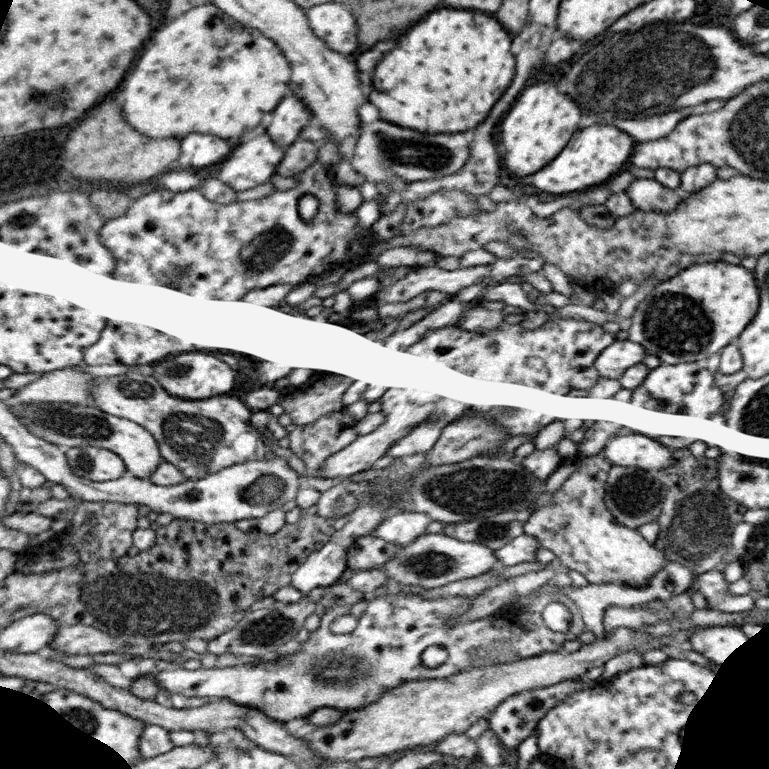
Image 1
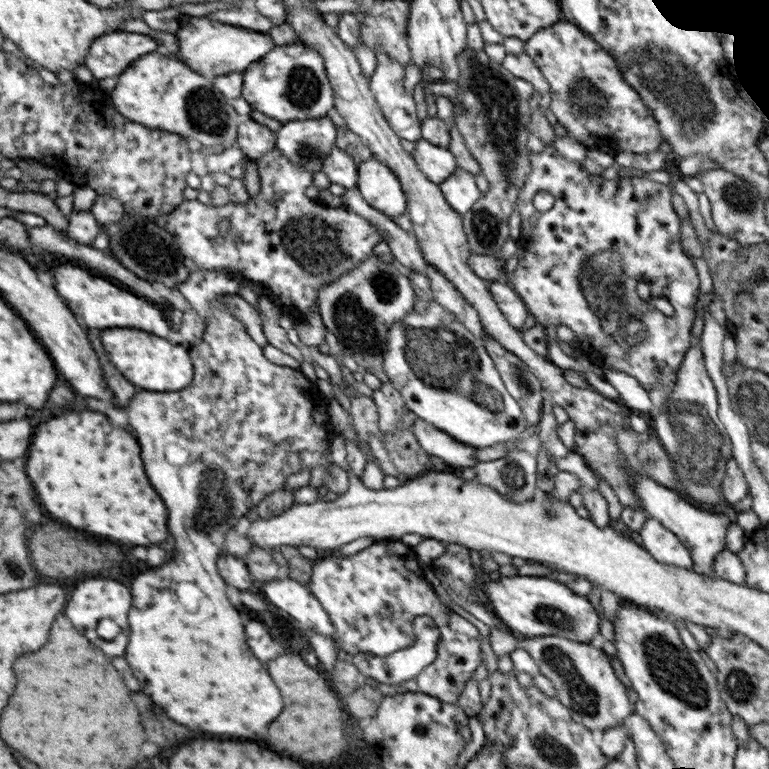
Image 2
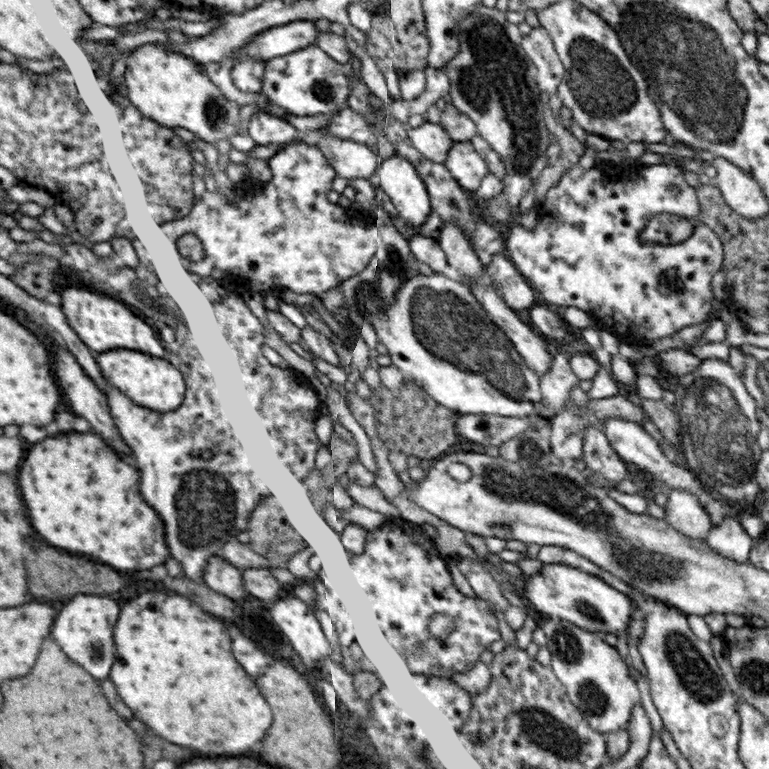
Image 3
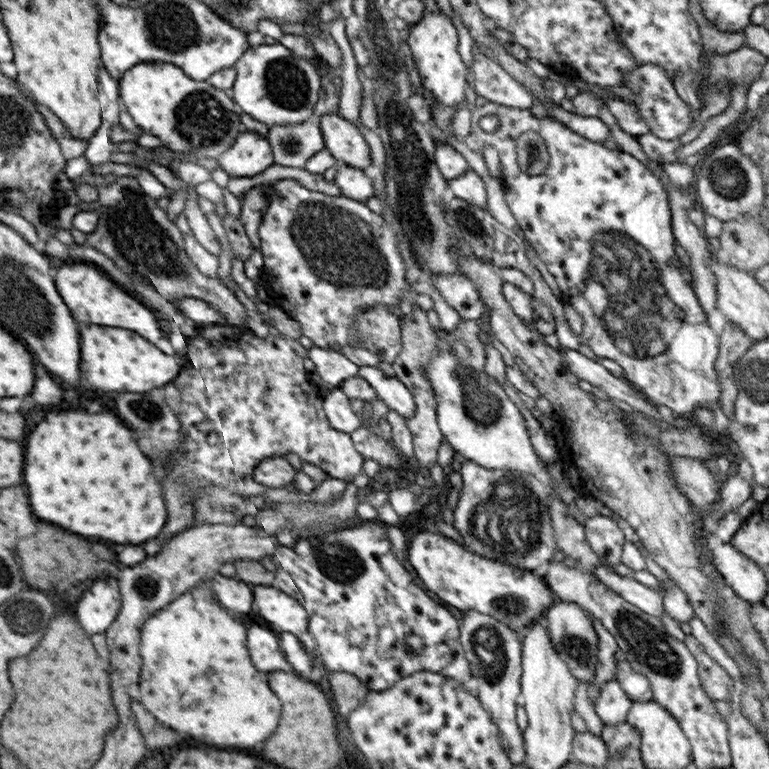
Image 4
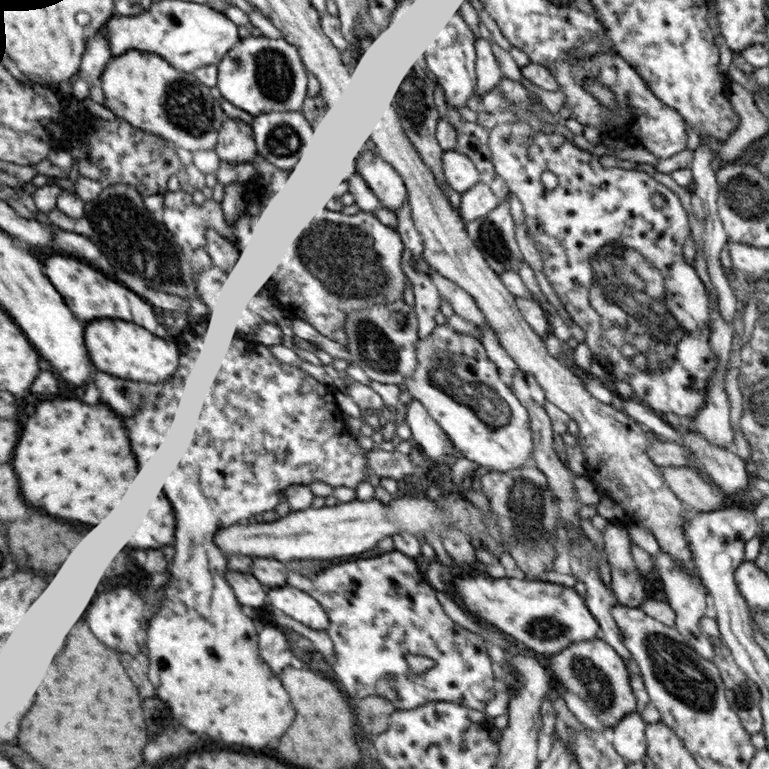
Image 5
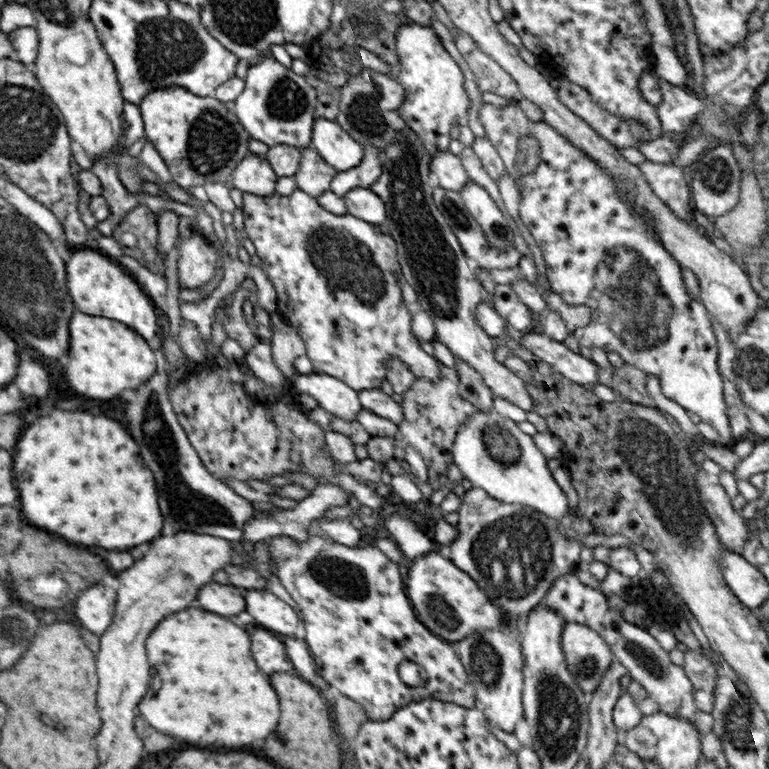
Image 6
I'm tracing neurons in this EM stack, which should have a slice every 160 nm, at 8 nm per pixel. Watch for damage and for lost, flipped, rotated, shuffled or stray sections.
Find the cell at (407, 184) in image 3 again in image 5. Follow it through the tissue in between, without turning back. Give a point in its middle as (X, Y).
(390, 186)

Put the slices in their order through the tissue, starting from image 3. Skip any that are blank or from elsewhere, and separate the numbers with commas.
3, 2, 5, 4, 6, 1

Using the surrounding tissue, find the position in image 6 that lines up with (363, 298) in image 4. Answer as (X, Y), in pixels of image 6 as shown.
(366, 318)

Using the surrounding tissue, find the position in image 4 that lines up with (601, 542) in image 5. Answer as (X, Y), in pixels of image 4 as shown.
(583, 524)

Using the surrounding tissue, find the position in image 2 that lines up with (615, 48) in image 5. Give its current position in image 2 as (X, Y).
(606, 42)

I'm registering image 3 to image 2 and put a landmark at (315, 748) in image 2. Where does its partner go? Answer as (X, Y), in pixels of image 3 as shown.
(306, 764)

